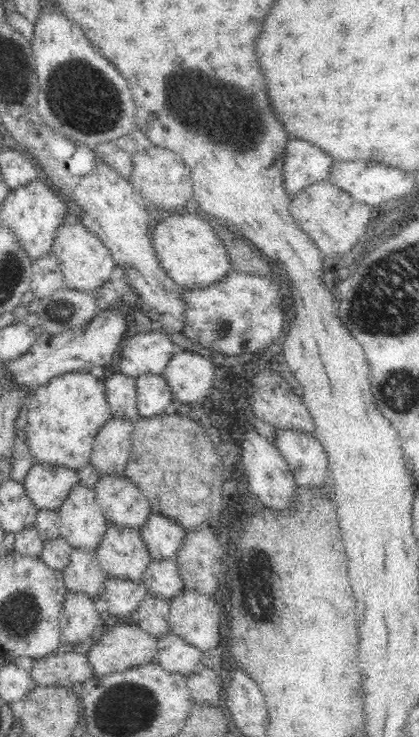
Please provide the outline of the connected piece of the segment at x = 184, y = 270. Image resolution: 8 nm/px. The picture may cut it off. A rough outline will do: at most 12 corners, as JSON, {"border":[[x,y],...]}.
{"border":[[194,214],[158,222],[154,249],[178,286],[226,276],[228,254]]}

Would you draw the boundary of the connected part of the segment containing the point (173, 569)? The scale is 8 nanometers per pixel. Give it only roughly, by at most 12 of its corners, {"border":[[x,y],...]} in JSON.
{"border":[[175,557],[152,560],[140,582],[169,600],[184,586]]}

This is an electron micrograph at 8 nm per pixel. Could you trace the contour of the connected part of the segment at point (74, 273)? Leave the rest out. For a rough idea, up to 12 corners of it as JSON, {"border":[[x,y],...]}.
{"border":[[82,223],[62,224],[51,252],[68,289],[116,273],[110,250]]}

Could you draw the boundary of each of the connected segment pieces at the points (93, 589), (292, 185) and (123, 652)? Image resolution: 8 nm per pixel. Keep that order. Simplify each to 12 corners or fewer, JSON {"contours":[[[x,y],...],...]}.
{"contours":[[[73,548],[63,574],[70,591],[102,598],[107,576],[94,551]],[[290,140],[284,190],[329,177],[332,158],[304,140]],[[138,625],[100,630],[84,650],[96,677],[155,662]]]}

